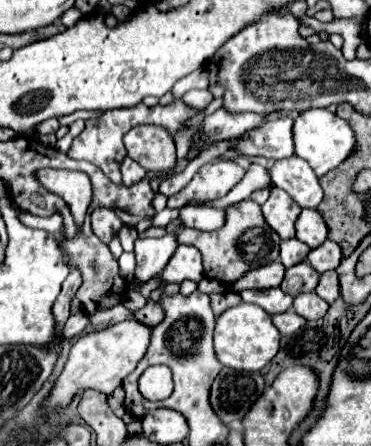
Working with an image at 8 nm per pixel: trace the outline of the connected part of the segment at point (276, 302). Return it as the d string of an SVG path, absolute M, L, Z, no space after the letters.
M244 289L238 291L240 299L246 303L254 303L260 305L268 315L276 315L276 313L286 313L292 307L292 297L286 295L282 289Z

